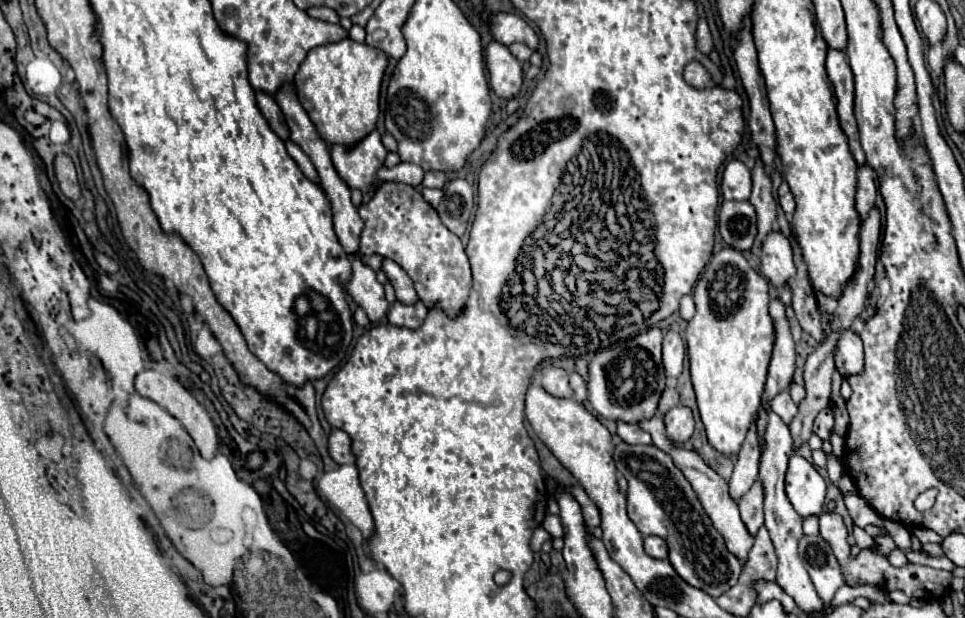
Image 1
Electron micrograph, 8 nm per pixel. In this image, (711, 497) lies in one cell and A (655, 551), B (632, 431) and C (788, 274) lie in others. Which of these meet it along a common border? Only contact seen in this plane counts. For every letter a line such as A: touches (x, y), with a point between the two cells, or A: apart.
A: apart
B: touches (646, 432)
C: apart

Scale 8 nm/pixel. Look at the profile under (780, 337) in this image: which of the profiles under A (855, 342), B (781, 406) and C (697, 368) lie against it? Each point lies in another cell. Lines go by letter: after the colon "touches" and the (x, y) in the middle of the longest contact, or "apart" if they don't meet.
A: apart
B: touches (777, 393)
C: touches (770, 350)

